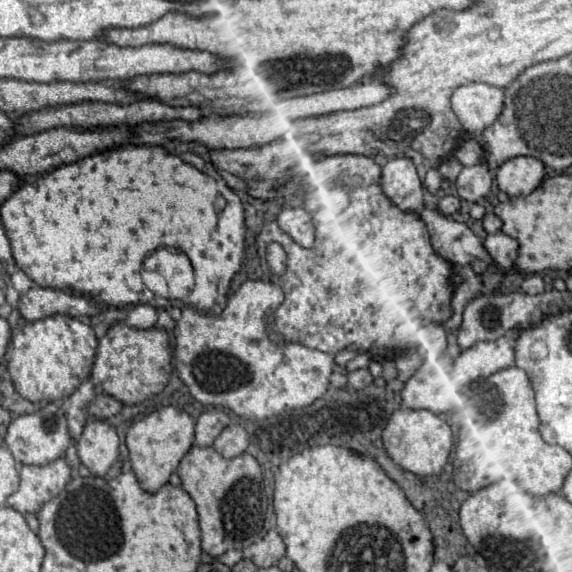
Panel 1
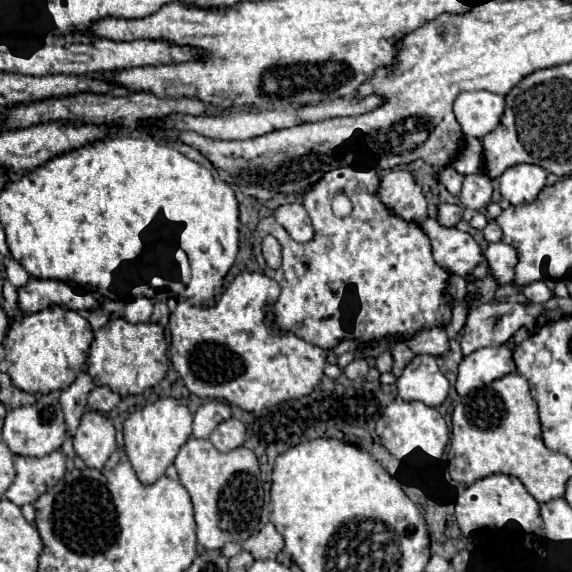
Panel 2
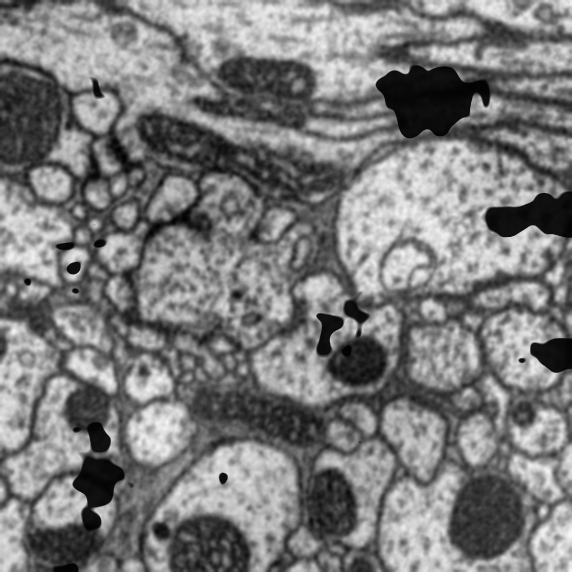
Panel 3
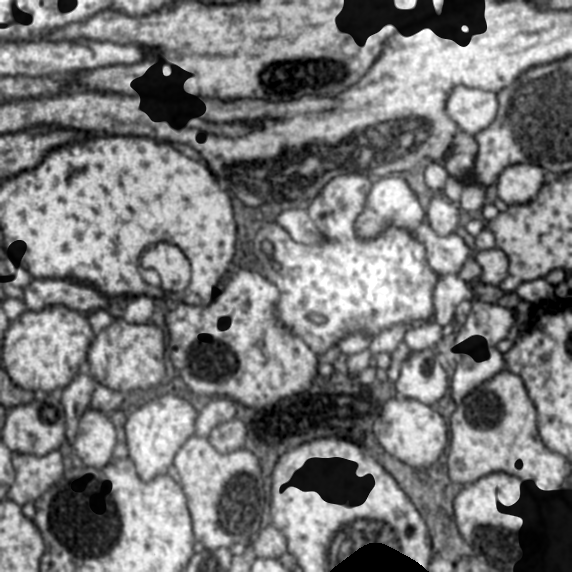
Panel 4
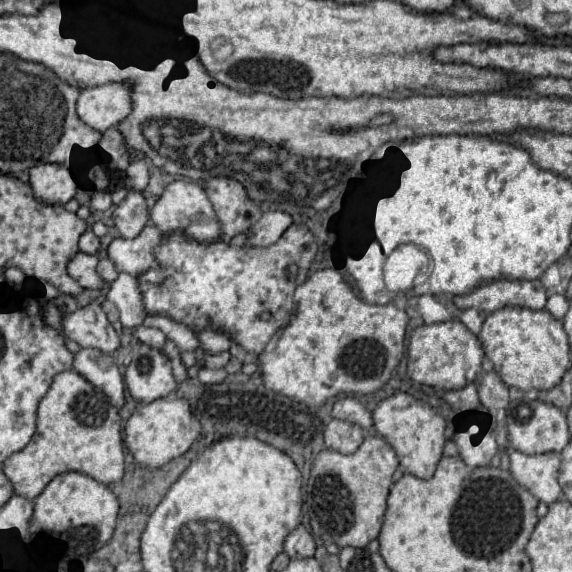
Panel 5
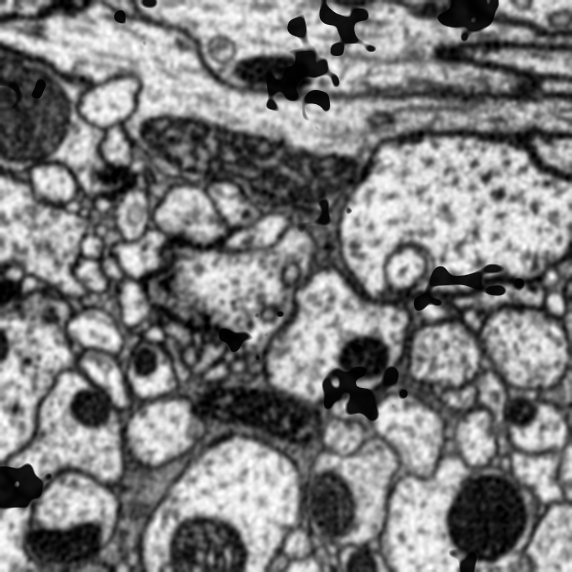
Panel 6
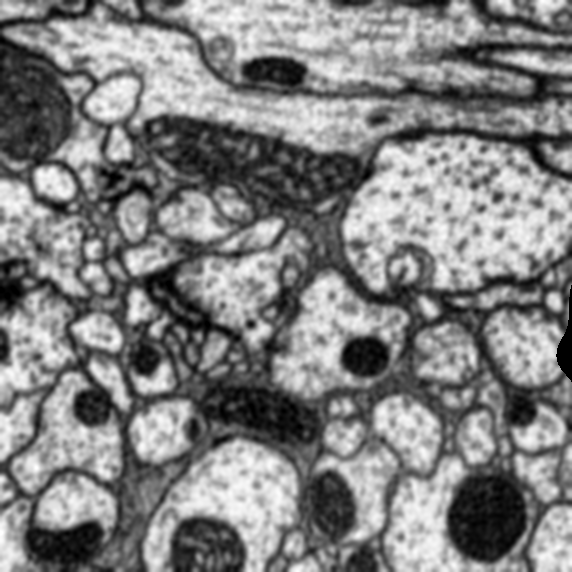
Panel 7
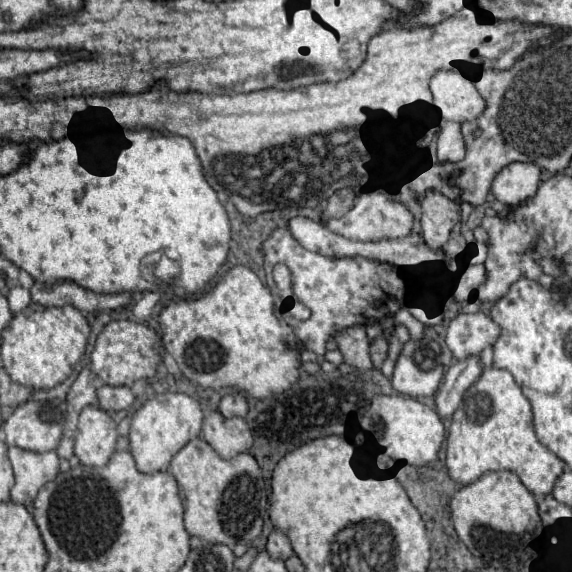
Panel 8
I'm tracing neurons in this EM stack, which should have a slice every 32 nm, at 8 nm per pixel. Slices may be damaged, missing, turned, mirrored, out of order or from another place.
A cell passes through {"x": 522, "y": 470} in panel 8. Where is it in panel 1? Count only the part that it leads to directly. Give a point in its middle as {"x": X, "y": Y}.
{"x": 492, "y": 423}

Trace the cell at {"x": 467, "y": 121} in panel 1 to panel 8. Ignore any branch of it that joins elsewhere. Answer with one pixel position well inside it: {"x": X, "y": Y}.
{"x": 457, "y": 99}

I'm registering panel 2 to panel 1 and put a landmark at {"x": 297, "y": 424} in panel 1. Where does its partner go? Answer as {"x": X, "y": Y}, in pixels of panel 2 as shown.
{"x": 293, "y": 417}

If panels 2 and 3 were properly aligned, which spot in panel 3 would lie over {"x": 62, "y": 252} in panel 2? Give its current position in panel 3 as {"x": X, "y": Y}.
{"x": 509, "y": 252}

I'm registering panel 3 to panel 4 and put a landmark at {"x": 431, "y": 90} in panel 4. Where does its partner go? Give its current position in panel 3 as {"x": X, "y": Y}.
{"x": 140, "y": 90}

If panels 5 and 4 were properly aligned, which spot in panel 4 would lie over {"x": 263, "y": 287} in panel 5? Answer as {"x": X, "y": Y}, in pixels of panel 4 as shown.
{"x": 308, "y": 287}

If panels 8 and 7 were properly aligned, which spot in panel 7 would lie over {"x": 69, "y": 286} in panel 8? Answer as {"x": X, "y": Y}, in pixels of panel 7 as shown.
{"x": 502, "y": 286}

